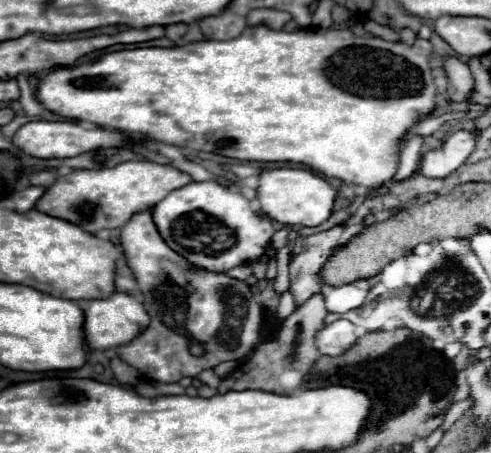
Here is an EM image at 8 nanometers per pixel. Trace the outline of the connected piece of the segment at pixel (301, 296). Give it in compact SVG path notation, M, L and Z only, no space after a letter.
M334 227L330 231L312 235L306 239L306 247L290 261L290 291L296 297L296 305L304 303L310 295L322 289L320 269L332 255L332 249L354 235L356 227Z

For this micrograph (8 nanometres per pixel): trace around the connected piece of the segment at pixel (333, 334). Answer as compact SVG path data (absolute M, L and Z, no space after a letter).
M334 321L332 325L326 325L318 335L316 335L316 345L322 355L336 357L340 353L346 353L352 345L356 345L358 335L356 327L350 321Z

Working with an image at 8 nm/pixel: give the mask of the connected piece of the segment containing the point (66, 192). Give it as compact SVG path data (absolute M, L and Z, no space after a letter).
M128 161L112 169L78 169L66 177L60 177L52 187L46 189L36 209L52 217L66 219L80 225L88 233L98 229L118 229L130 221L132 215L152 209L170 191L188 185L188 175L172 165L160 165L154 161Z

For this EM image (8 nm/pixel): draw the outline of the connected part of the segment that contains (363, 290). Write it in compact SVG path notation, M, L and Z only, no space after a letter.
M364 279L340 287L326 287L324 291L326 309L330 313L348 313L350 309L356 309L364 303L368 291L370 291L370 283Z

